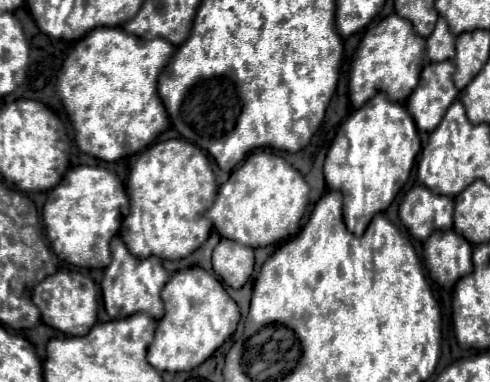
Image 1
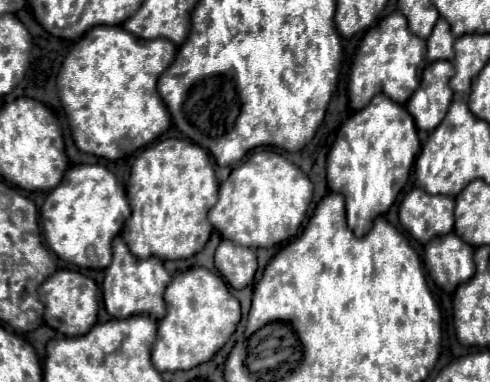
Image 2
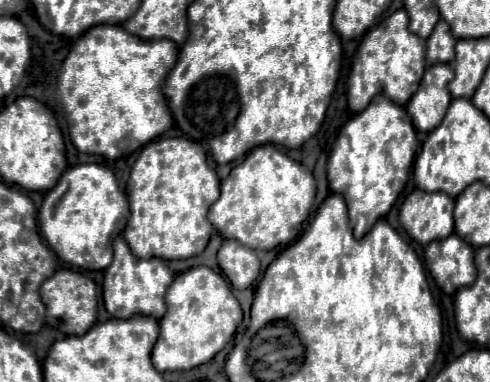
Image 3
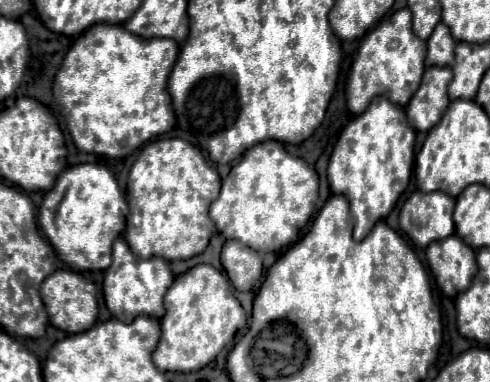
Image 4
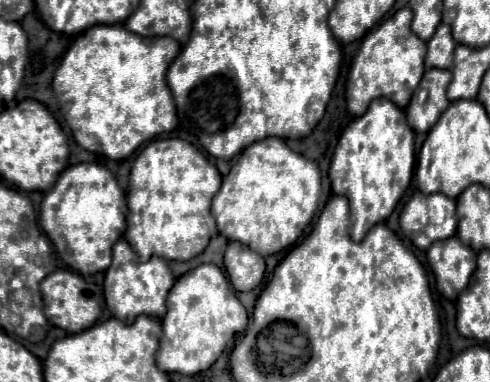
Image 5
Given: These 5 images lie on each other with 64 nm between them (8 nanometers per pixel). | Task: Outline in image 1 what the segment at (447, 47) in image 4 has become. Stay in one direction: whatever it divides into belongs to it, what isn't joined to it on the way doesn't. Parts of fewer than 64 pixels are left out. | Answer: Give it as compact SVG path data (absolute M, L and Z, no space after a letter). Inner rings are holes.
M440 16L438 22L436 22L434 32L426 38L428 60L432 62L454 60L454 42L456 42L456 36L448 30L446 20Z

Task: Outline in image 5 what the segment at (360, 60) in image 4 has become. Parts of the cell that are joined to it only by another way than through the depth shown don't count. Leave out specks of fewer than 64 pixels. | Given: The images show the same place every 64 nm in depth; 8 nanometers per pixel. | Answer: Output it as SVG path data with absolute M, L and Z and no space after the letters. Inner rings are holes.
M400 8L388 20L378 24L372 32L368 32L368 36L364 38L360 52L354 58L346 86L348 112L352 116L362 116L368 104L380 96L392 100L400 108L408 106L424 74L424 52L426 52L426 42L420 40L410 30L410 22L412 22L412 10Z

